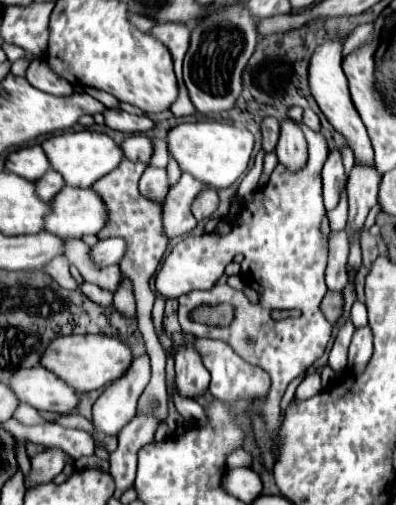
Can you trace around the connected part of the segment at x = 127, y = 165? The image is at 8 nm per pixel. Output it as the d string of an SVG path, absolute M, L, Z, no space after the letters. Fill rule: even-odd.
M123 160L115 170L111 170L111 174L105 174L103 178L99 178L99 182L95 182L93 190L101 196L105 208L107 208L107 224L105 228L97 234L97 238L109 238L109 236L119 236L125 240L127 250L123 260L119 262L121 272L131 280L133 284L133 294L137 300L137 320L139 320L139 332L143 336L147 354L151 358L151 380L145 388L145 392L139 398L139 412L147 412L147 402L151 404L153 400L159 404L159 420L165 420L167 414L167 390L165 390L165 352L159 346L157 340L157 332L155 332L155 324L151 318L151 310L153 310L153 302L155 302L155 294L149 288L149 280L155 274L165 246L167 246L167 238L163 236L163 228L161 228L161 210L159 204L153 200L147 200L143 196L139 196L137 190L137 182L143 174L147 166L145 164L135 164L135 162L127 162Z

